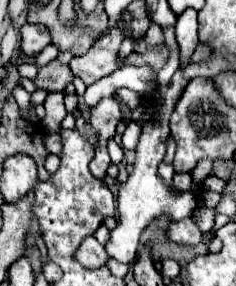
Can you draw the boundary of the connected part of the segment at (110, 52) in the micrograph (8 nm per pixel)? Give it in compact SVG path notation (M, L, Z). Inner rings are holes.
M113 28L105 38L95 42L93 48L89 48L89 52L85 52L83 56L75 56L69 62L71 72L75 76L79 76L87 86L97 82L99 78L111 74L117 68L115 56L117 56L119 44L123 40L125 40L123 32L119 28Z

